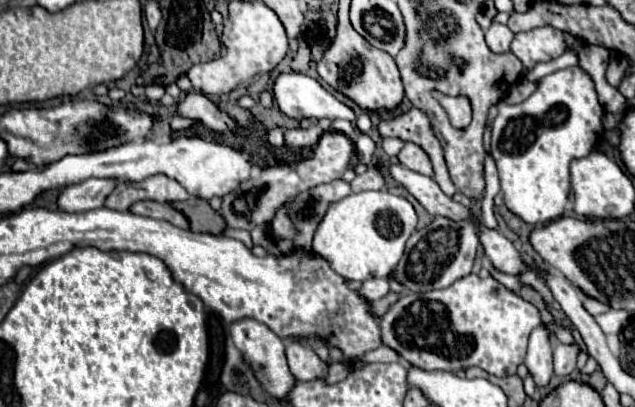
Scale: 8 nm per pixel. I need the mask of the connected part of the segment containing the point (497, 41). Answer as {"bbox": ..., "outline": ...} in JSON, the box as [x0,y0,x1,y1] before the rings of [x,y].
{"bbox":[485,24,515,54],"outline":[[[491,24],[491,28],[485,32],[485,40],[487,40],[491,52],[497,52],[497,54],[509,52],[513,36],[515,34],[507,26],[503,26],[503,24]]]}

